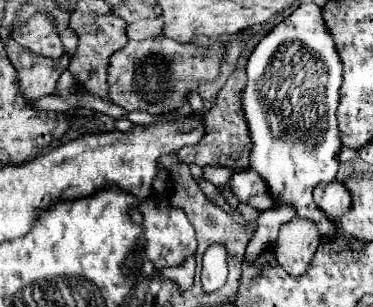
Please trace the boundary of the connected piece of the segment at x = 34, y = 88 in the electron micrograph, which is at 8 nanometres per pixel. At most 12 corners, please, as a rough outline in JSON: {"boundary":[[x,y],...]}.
{"boundary":[[32,54],[32,68],[16,68],[22,94],[52,96],[68,58]]}

